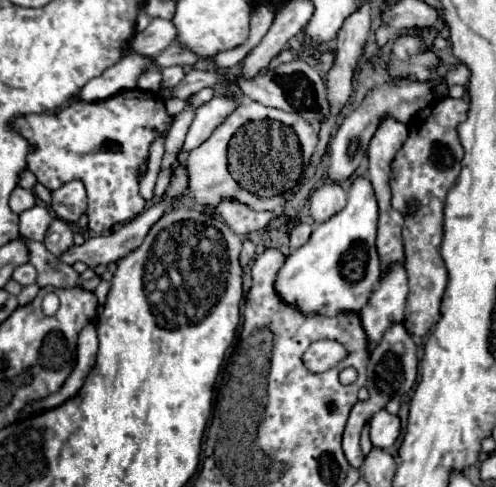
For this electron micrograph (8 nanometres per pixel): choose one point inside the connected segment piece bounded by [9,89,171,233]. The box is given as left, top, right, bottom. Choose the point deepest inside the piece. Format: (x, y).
(101, 144)

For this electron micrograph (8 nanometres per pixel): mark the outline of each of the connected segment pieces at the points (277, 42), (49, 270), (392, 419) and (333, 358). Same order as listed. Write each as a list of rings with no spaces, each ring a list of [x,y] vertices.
[[[289,1],[277,19],[273,21],[261,43],[243,59],[239,79],[255,79],[261,69],[267,69],[273,59],[283,51],[287,41],[297,35],[313,15],[313,5],[309,1]]]
[[[23,239],[25,247],[29,251],[29,263],[37,269],[37,285],[39,287],[83,287],[87,291],[94,291],[101,281],[100,276],[88,281],[79,281],[79,273],[75,273],[73,267],[65,265],[55,257],[53,253],[47,251],[47,247],[39,241],[33,239]]]
[[[385,409],[371,417],[371,443],[375,447],[387,449],[391,447],[401,435],[401,419]]]
[[[321,339],[309,347],[309,351],[303,355],[303,363],[309,371],[321,373],[321,371],[329,371],[337,363],[341,363],[341,359],[345,359],[345,355],[347,355],[347,351],[341,343],[335,343],[331,339]]]

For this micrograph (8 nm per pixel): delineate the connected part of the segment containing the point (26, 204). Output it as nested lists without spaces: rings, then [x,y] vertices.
[[[15,187],[13,189],[13,195],[9,197],[9,205],[11,205],[11,209],[13,209],[13,213],[23,213],[25,209],[29,209],[29,207],[33,207],[35,205],[35,197],[33,197],[33,191],[29,191],[29,189],[23,189],[23,187]]]

